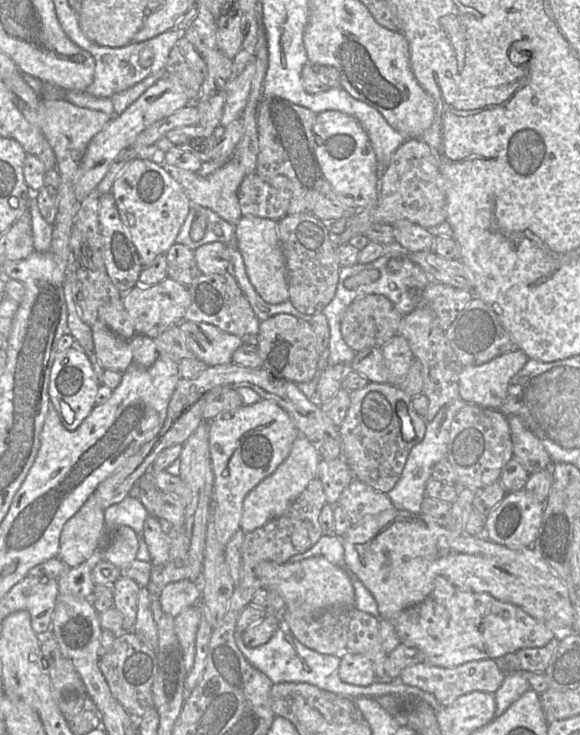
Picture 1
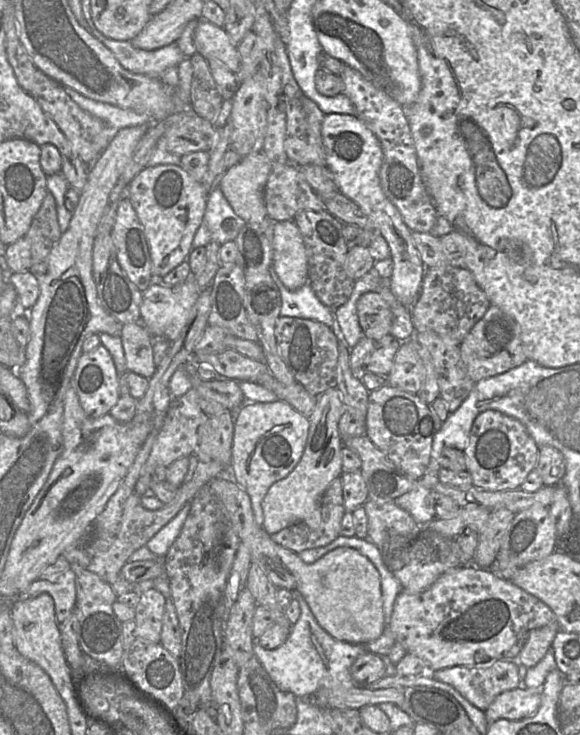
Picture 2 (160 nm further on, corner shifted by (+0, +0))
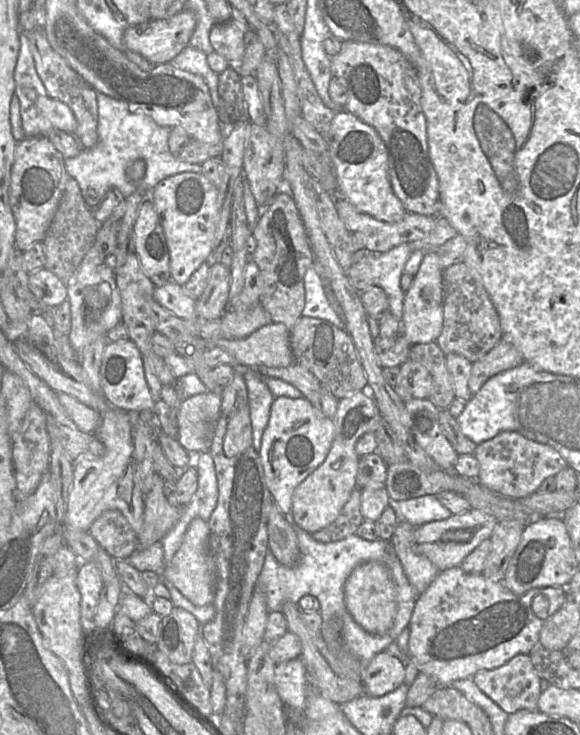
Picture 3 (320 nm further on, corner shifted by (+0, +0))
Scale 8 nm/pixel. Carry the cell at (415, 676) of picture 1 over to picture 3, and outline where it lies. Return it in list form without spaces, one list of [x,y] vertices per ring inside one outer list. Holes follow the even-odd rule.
[[[529,654],[517,655],[498,668],[480,671],[473,675],[471,680],[508,715],[536,709],[539,696],[546,686],[534,669]]]

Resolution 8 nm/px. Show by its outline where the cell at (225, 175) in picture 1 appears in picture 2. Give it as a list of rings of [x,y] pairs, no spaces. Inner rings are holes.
[[[262,152],[250,153],[219,178],[217,187],[246,223],[268,218],[263,191],[271,169],[272,163]]]

